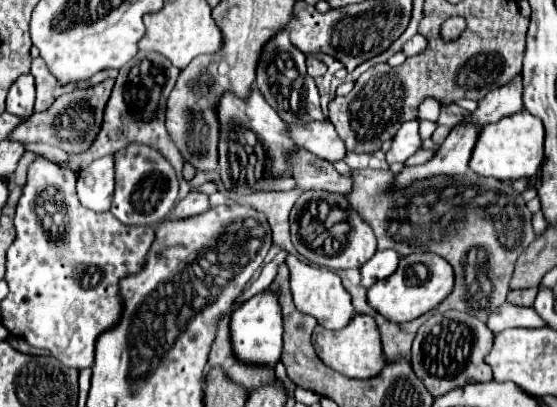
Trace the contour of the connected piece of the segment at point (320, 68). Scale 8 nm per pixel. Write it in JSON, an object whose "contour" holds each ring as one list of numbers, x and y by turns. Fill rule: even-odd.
{"contour":[[307,55,307,73,311,77,321,77,321,75,325,75,325,71,327,71,327,65,323,61,319,61,313,55]]}

